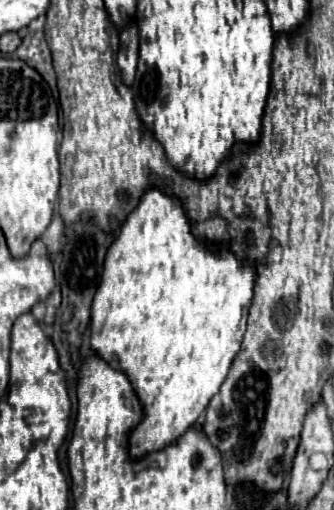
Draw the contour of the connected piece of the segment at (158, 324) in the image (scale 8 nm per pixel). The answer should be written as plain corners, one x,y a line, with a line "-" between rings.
156,187
144,191
134,211
126,217
118,237
108,247
100,287
92,303
90,325
92,351
106,359
110,367
126,371
138,397
146,403
146,419
142,427
134,431
134,443
138,443
134,455
146,455
146,451
154,451
154,447
174,443
186,427
200,419
202,411
224,383
232,359
240,351
256,279
256,265
238,259
228,243
198,239
192,233
180,197
166,195

